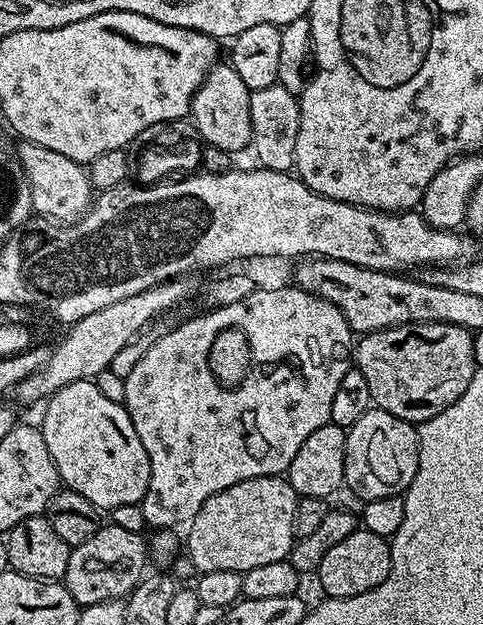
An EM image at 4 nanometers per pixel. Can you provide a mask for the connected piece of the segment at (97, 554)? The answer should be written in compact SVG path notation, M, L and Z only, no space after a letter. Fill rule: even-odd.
M107 522L89 542L74 545L69 554L65 586L75 603L86 606L130 596L149 568L149 544L143 538L138 532L121 530L121 526Z

